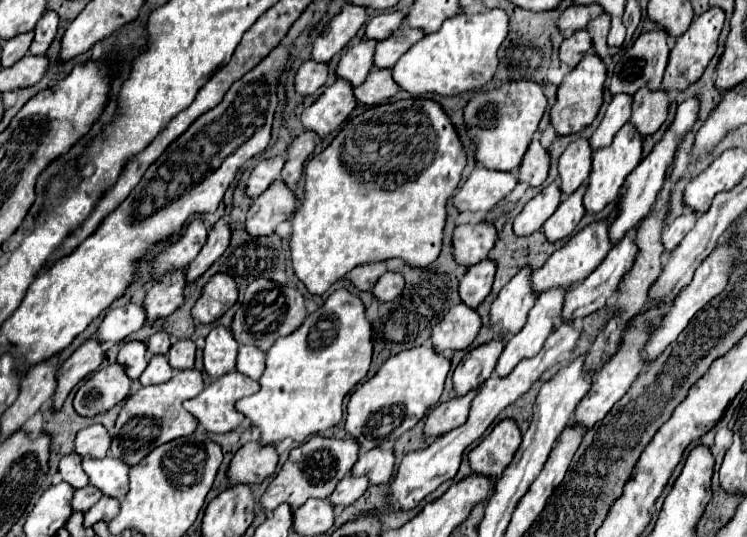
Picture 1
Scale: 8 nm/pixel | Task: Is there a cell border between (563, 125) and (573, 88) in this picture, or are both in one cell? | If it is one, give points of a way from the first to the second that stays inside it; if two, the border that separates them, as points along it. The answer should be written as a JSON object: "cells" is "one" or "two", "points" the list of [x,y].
{"cells":"one","points":[[556,116]]}

